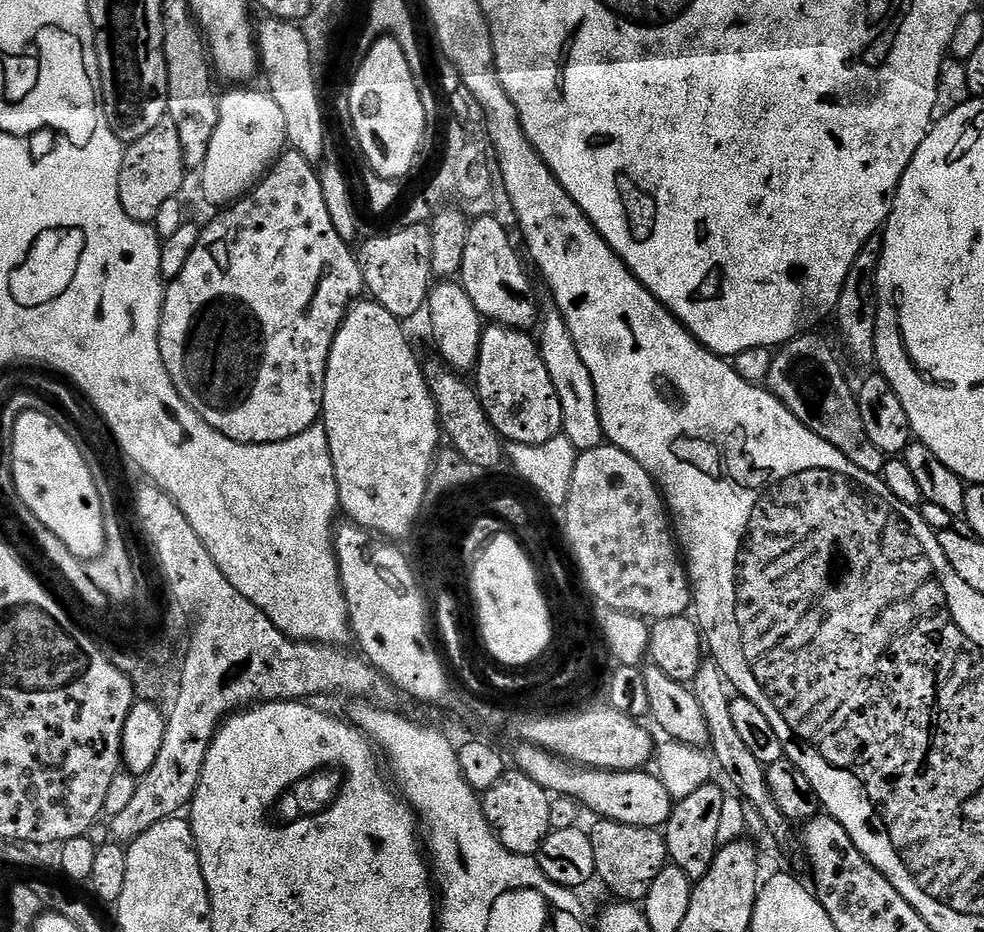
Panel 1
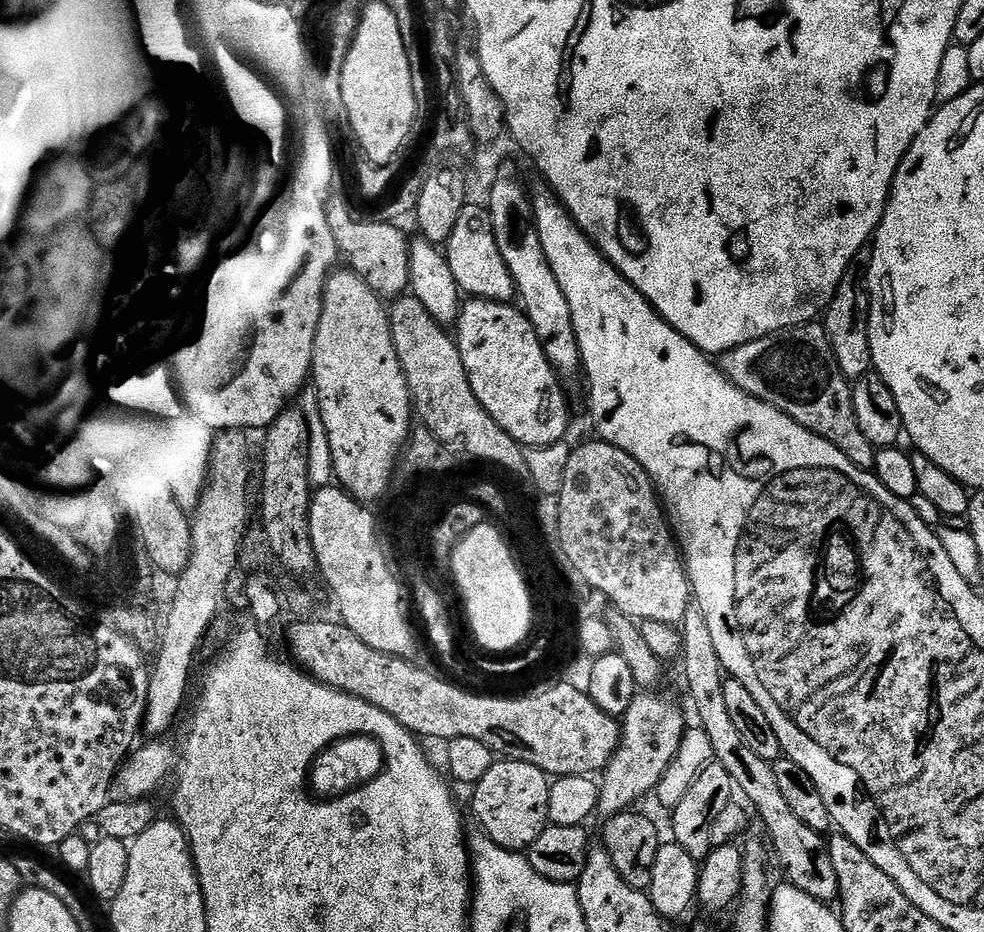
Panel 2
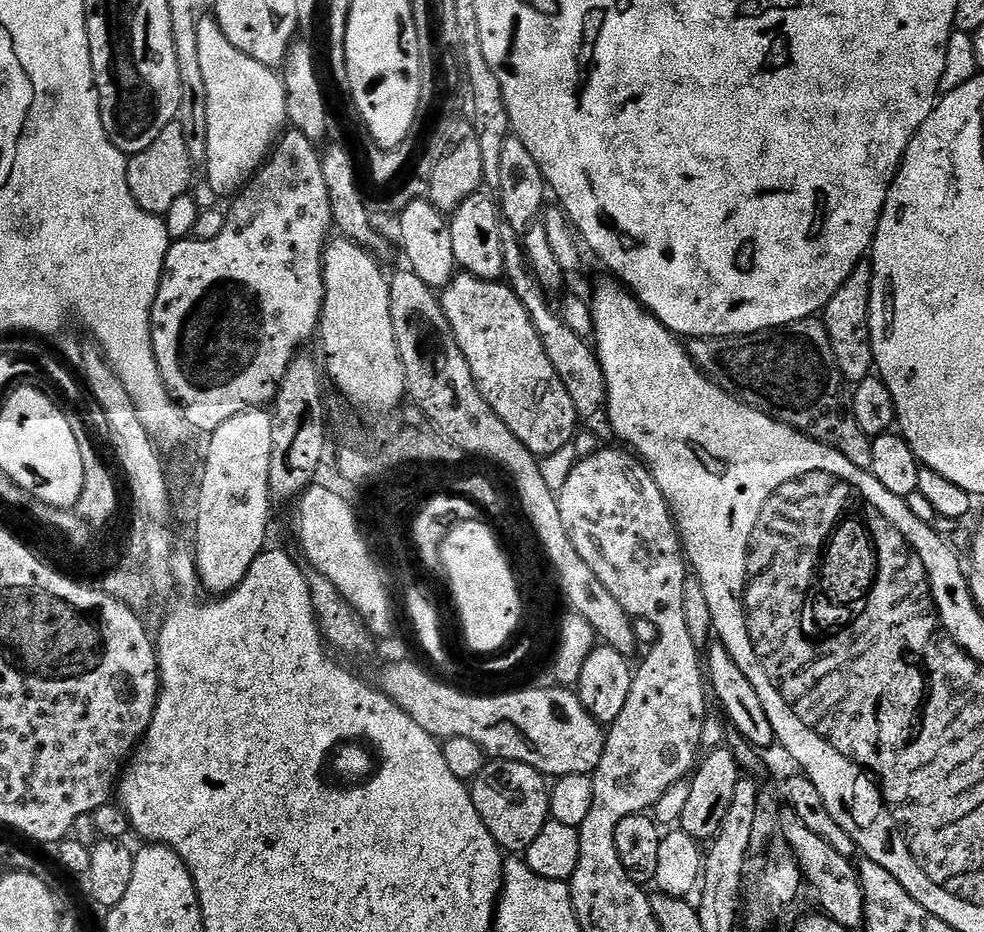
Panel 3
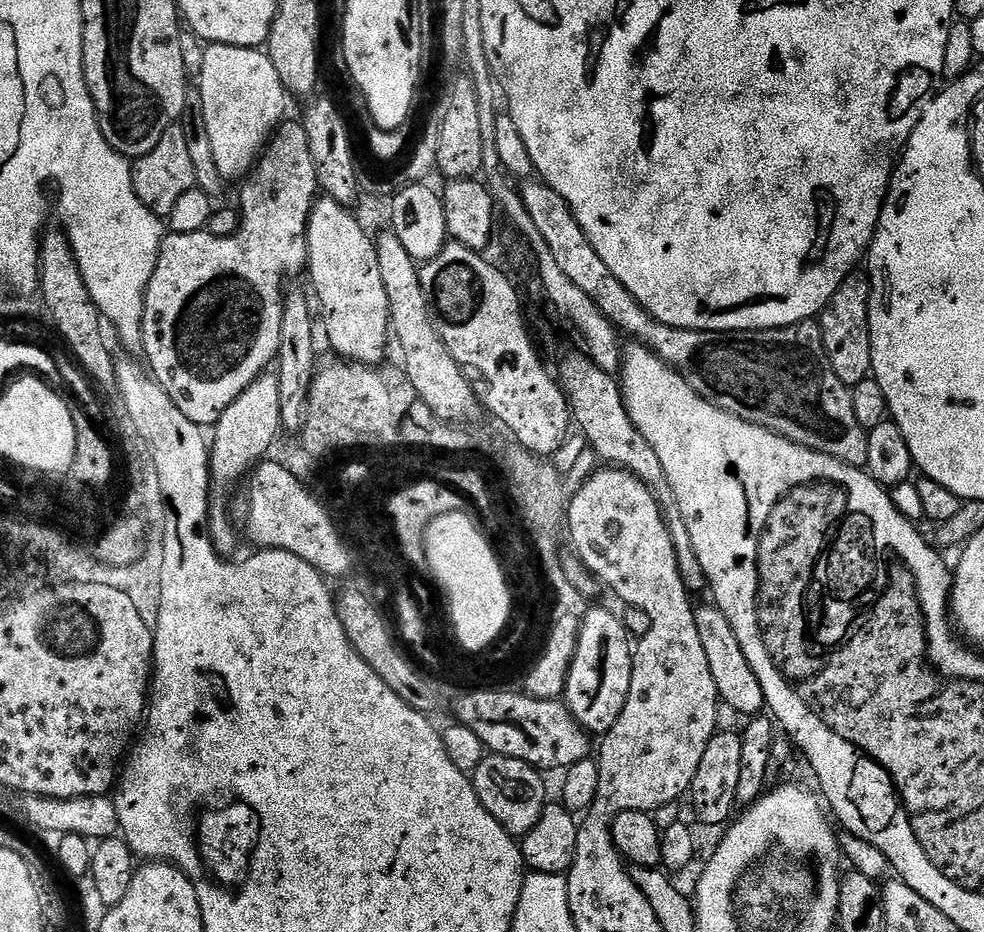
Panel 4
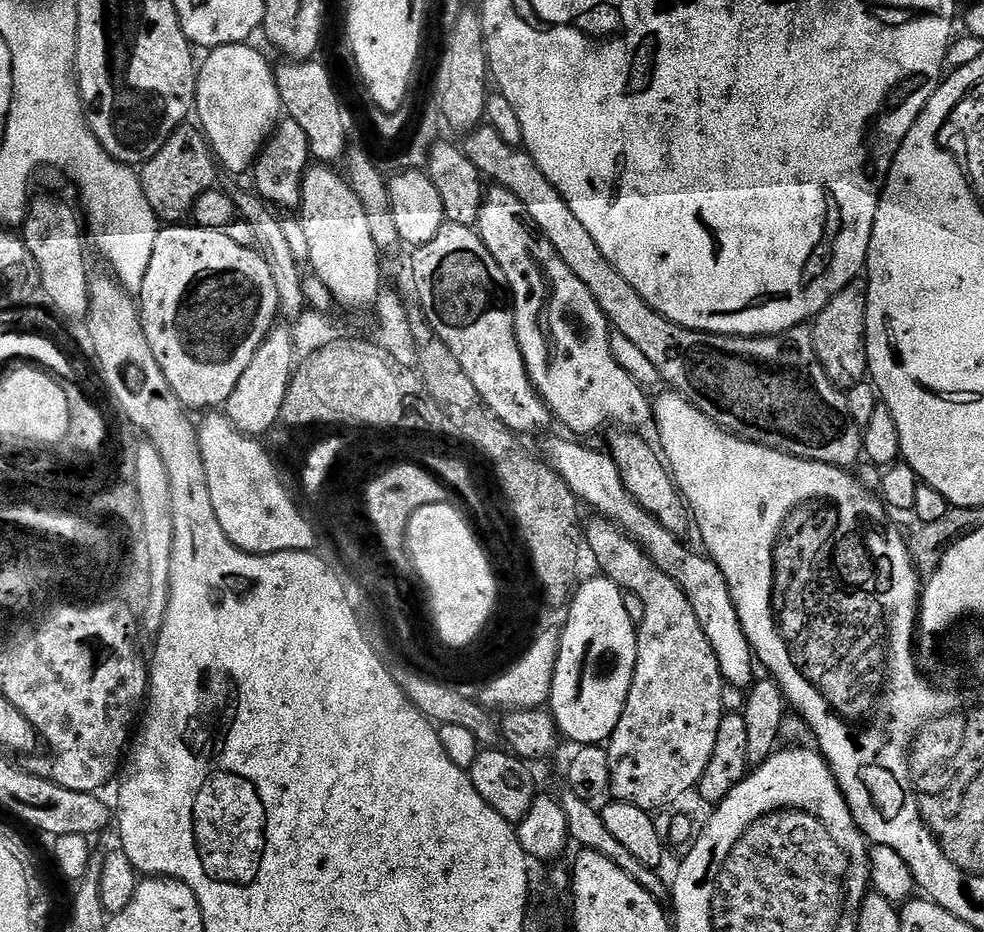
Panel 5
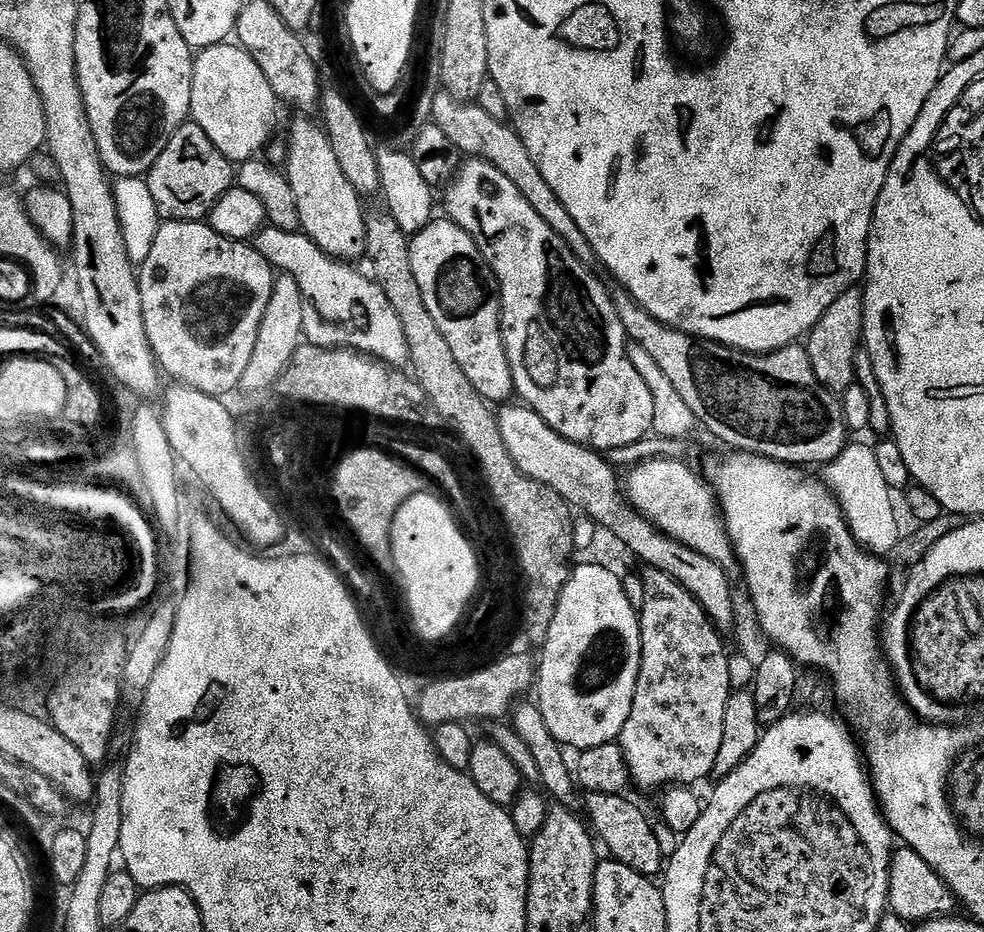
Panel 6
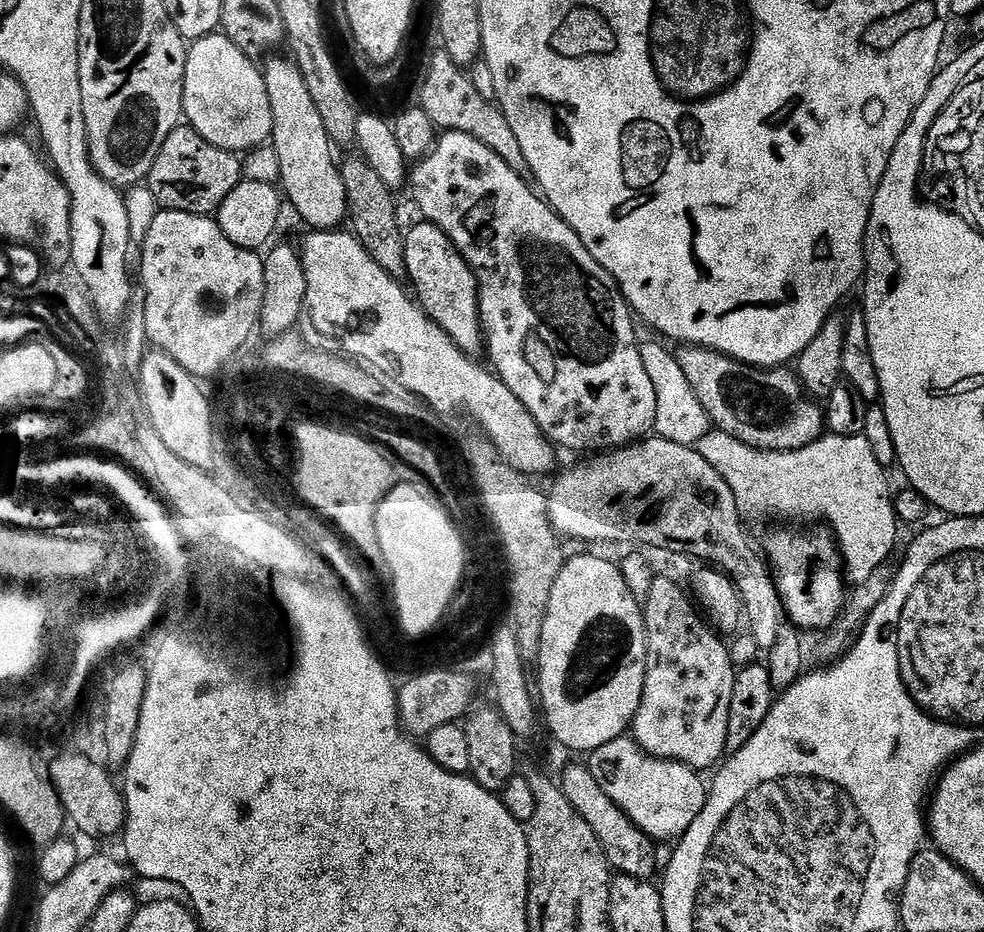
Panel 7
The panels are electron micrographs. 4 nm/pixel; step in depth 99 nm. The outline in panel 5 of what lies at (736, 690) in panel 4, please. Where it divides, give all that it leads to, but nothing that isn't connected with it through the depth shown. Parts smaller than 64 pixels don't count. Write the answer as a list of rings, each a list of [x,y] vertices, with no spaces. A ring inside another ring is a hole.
[[[568,439],[572,440],[545,442],[543,455],[547,463],[563,478],[566,486],[570,486],[581,505],[588,507],[589,504],[596,514],[615,524],[620,531],[627,532],[652,559],[654,566],[658,566],[658,570],[662,570],[662,574],[669,576],[680,587],[682,594],[686,594],[690,606],[694,606],[698,626],[702,626],[702,634],[706,634],[706,642],[714,646],[714,656],[718,658],[718,670],[722,670],[725,685],[745,690],[751,688],[758,676],[758,661],[742,630],[742,622],[738,622],[738,610],[734,610],[734,598],[730,598],[730,586],[726,586],[722,570],[718,570],[711,556],[699,551],[691,552],[683,539],[670,534],[658,518],[638,504],[628,493],[622,474],[618,474],[618,468],[607,451],[595,452],[579,439]]]

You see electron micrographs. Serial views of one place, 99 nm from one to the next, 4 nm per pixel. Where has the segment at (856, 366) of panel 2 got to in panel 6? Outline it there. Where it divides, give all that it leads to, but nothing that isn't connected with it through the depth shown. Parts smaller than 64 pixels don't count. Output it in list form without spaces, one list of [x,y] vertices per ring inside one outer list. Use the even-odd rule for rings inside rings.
[[[859,287],[846,290],[822,314],[820,321],[813,326],[806,337],[808,357],[814,366],[814,374],[822,386],[842,394],[851,384],[856,383],[856,356],[862,350],[864,338],[864,293]]]

